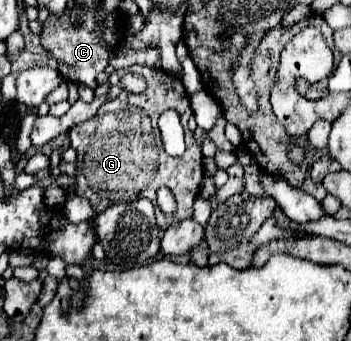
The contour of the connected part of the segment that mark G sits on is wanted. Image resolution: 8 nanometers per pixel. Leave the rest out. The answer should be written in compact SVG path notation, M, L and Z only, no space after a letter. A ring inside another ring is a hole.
M130 68L138 70L146 78L146 90L142 94L128 94L120 86L121 78L126 72L114 72L109 76L112 100L106 102L98 114L82 124L76 124L70 130L70 146L76 152L82 152L82 166L77 166L75 180L78 184L78 196L88 198L96 212L106 210L112 204L128 202L136 198L156 200L156 188L166 186L176 196L176 216L190 218L192 204L198 196L200 182L204 176L202 154L188 128L190 98L178 76L168 76L162 70L154 68ZM184 108L184 110L180 110ZM164 110L176 110L180 114L182 126L186 130L186 152L184 156L171 157L162 149L160 134L156 140L157 121ZM186 112L186 114L184 114Z

